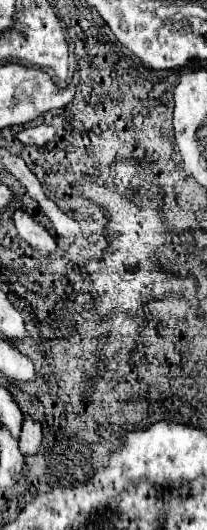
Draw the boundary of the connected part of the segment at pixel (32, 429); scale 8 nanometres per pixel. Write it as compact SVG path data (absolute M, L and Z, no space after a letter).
M23 414L19 446L23 454L35 454L41 444L41 422L33 420L29 414Z

